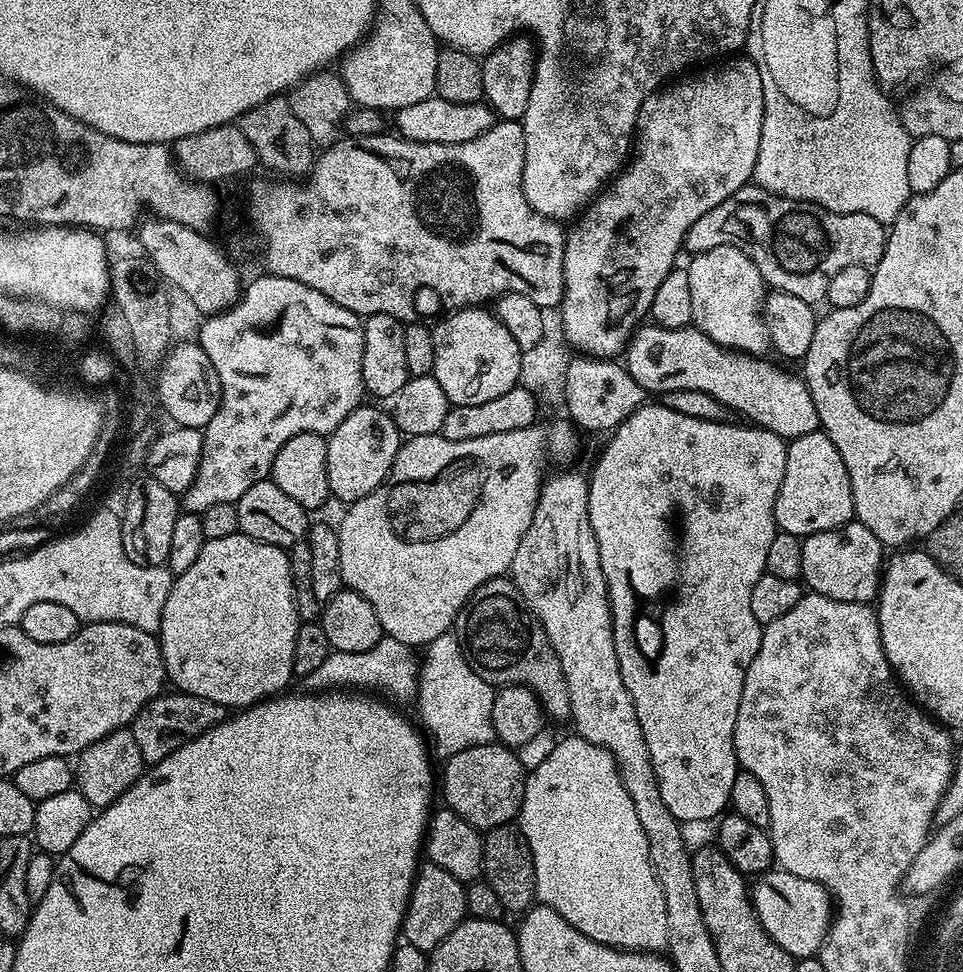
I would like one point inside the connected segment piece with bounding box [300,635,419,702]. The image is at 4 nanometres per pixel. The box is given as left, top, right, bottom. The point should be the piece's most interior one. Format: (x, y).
(389, 664)

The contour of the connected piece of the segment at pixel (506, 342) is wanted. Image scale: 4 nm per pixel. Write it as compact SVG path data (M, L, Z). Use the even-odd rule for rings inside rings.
M465 306L449 311L448 317L432 328L432 377L446 390L449 405L478 406L478 402L490 402L490 398L498 398L498 394L517 387L521 348L500 320L484 310L480 306Z

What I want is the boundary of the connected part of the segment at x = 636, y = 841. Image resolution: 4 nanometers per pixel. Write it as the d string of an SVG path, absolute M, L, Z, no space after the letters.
M575 734L569 735L569 740L560 740L546 754L541 764L527 773L522 794L522 806L518 817L520 833L526 838L530 846L530 854L534 858L534 870L536 871L536 900L539 903L552 908L570 926L574 926L586 938L590 938L599 944L609 944L612 948L621 950L660 950L667 945L666 934L666 902L662 898L662 886L658 886L658 878L652 869L650 862L650 850L646 846L646 834L638 822L638 813L634 810L634 802L630 802L630 794L626 794L626 786L622 786L622 778L618 774L618 766L614 758L602 746L594 746L594 742L583 740Z

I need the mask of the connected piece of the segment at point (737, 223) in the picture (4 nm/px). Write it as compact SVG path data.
M749 182L733 196L726 198L726 202L718 202L714 210L706 210L706 214L702 214L702 218L690 226L683 247L695 254L714 250L714 246L734 246L742 250L742 254L746 254L754 266L758 266L769 289L794 294L794 298L802 298L802 302L816 306L824 300L826 286L830 286L830 278L834 278L838 270L846 266L874 266L878 263L884 253L885 239L885 225L870 218L870 214L838 214L817 204L775 196L759 184Z

